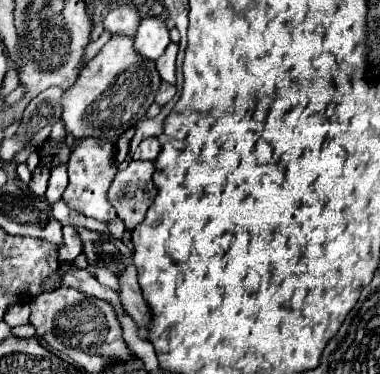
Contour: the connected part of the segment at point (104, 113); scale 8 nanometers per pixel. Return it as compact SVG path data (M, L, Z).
M112 35L100 53L82 69L82 75L62 99L62 119L66 123L66 131L70 131L76 139L102 137L116 141L126 129L136 127L136 123L146 115L148 107L154 103L160 83L162 79L156 71L156 63L134 51L134 39L126 35Z

